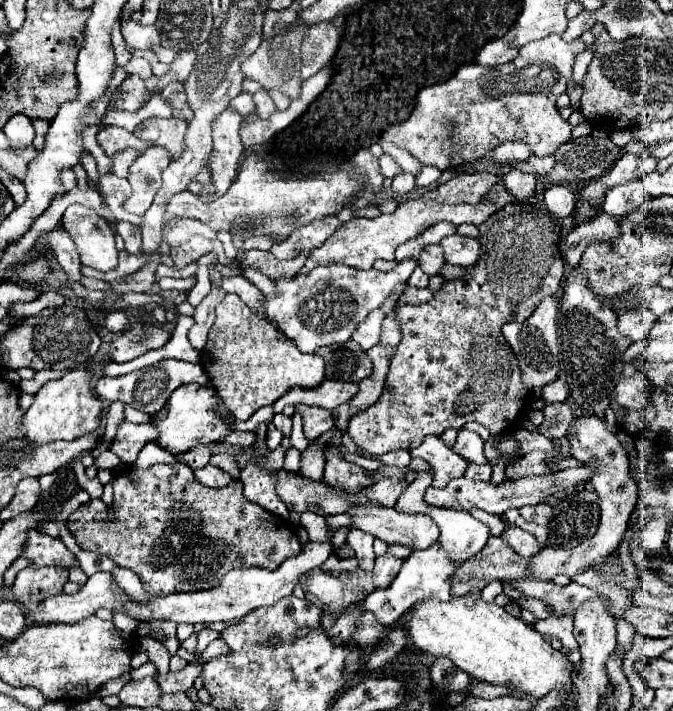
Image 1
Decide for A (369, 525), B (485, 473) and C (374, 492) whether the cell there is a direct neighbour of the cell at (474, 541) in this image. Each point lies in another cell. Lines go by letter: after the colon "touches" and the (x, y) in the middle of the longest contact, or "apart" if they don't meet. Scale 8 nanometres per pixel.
A: touches (425, 515)
B: apart
C: touches (399, 495)

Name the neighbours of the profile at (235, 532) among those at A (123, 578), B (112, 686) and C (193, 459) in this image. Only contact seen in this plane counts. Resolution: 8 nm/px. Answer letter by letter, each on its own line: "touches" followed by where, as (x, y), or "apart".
A: touches (137, 575)
B: apart
C: touches (186, 465)

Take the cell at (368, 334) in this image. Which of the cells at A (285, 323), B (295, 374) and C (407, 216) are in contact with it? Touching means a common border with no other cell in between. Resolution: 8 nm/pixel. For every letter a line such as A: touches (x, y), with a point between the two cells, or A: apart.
A: touches (363, 320)
B: apart
C: apart

